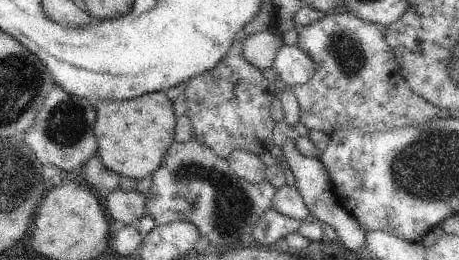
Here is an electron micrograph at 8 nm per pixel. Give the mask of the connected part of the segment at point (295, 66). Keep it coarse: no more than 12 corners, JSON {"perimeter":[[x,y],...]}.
{"perimeter":[[296,45],[278,49],[272,69],[295,89],[314,75]]}

